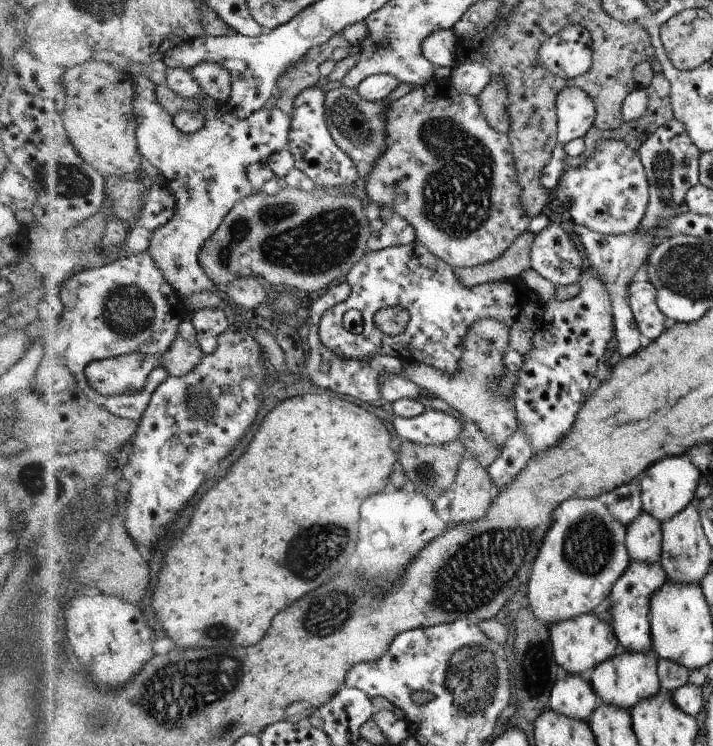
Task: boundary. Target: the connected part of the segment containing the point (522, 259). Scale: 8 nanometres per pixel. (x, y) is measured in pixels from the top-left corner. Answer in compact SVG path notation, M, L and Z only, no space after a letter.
M526 230L501 258L472 268L455 268L454 274L463 287L519 277L519 274L531 268L530 249L534 237L534 232Z

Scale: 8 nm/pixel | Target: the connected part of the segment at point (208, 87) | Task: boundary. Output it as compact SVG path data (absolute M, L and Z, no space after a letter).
M202 62L193 71L194 78L202 84L204 92L227 106L233 96L232 72L218 62Z

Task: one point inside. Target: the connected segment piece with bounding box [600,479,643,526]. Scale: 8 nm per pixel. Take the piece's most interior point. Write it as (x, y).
(625, 503)

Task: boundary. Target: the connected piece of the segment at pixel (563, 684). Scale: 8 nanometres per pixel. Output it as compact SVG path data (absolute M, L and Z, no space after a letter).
M560 672L549 696L549 708L574 720L588 722L599 698L587 677Z

